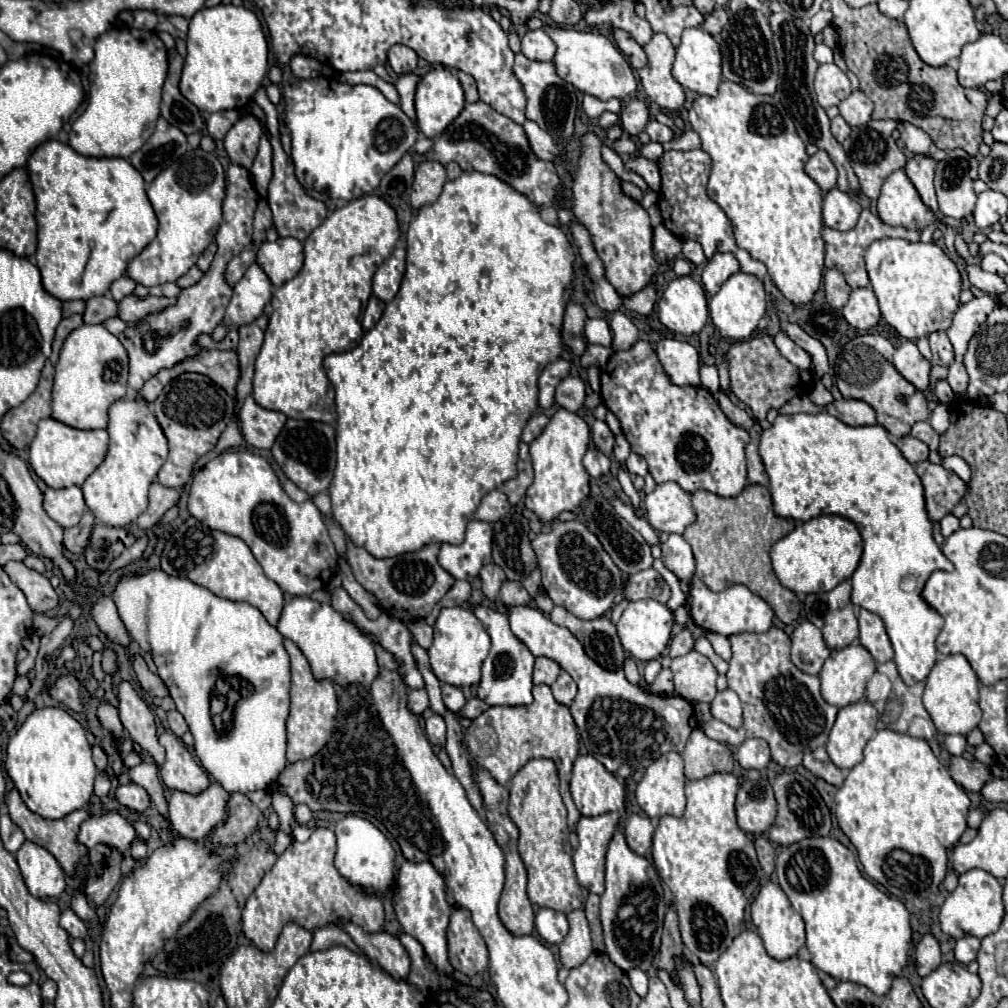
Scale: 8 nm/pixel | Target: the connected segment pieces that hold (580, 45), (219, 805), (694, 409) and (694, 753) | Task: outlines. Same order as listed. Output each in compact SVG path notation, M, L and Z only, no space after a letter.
M545 27L545 31L551 35L551 39L557 45L557 53L553 59L557 75L567 83L571 83L575 89L593 95L601 101L609 101L611 97L623 101L637 91L637 81L629 63L615 49L615 45L601 33L591 33L591 31L583 33L583 31L561 29L561 27Z
M211 783L211 787L199 795L173 791L169 799L171 829L185 839L203 841L217 823L223 821L227 799L229 793L217 783Z
M637 341L631 349L619 351L619 353L613 353L613 355L611 355L611 359L607 361L607 365L601 369L601 397L603 397L603 403L607 405L607 409L613 411L613 413L619 417L623 435L627 437L627 441L629 441L629 445L631 445L631 451L637 453L637 455L641 455L641 457L647 461L649 473L653 475L653 479L655 479L657 483L675 481L675 483L679 483L687 493L695 493L697 489L705 489L705 491L711 491L711 493L721 495L721 497L737 497L737 495L745 489L745 485L747 485L747 459L745 459L745 447L747 447L749 441L751 441L749 433L747 433L745 429L733 425L733 423L725 417L725 413L721 411L719 403L717 403L715 397L709 393L709 389L705 389L705 387L677 387L677 385L673 385L673 383L665 377L661 365L659 365L659 361L657 361L655 349L653 349L647 341Z
M695 729L681 753L687 779L703 779L713 773L731 773L733 755L725 743L709 739L701 729Z

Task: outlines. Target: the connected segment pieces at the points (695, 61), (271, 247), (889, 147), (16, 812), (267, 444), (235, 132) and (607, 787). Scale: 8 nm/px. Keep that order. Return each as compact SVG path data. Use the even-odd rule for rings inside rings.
M701 27L685 29L673 63L673 77L699 95L717 95L721 81L721 51L717 41Z
M279 237L277 241L265 241L257 253L259 265L275 287L293 279L303 267L303 243L295 237Z
M869 121L863 127L853 127L851 135L843 141L843 149L851 161L851 167L859 179L861 185L861 193L867 195L871 201L877 201L879 191L883 181L887 179L889 173L903 169L905 167L905 155L903 151L895 145L891 133L897 129L897 121Z
M13 789L13 791L7 795L7 807L9 807L9 815L13 817L13 823L21 827L21 831L25 833L25 837L27 837L29 841L45 847L45 849L59 861L59 865L63 867L63 871L65 871L69 877L75 877L79 863L81 863L83 857L87 855L87 847L77 841L77 833L79 833L81 823L83 823L85 819L89 819L91 813L89 813L87 809L77 809L77 811L69 813L65 819L49 821L49 819L39 817L39 815L33 813L33 811L29 811L29 809L25 807L25 803L21 801L17 789Z
M249 395L239 411L239 425L245 441L257 449L271 449L287 417L277 411L259 407Z
M243 115L231 131L225 135L225 149L229 159L245 169L251 169L253 159L257 155L259 139L261 139L261 123L253 115Z
M579 755L572 768L571 797L581 815L593 817L621 811L625 791L601 761L591 755Z

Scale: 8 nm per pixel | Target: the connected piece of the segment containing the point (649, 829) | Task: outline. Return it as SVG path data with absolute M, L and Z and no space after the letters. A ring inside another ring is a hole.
M629 815L625 821L625 837L627 837L627 845L637 853L637 855L645 855L647 849L651 847L651 837L653 837L653 823L649 817L643 815Z

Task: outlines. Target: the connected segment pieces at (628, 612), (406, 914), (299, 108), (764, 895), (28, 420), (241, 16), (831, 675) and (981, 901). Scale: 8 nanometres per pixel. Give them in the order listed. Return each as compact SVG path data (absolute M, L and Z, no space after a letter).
M631 601L617 623L617 633L623 649L637 661L657 659L671 639L671 629L673 629L673 613L659 601Z
M429 861L401 863L397 873L397 893L393 895L393 905L395 905L395 915L403 927L403 933L415 937L423 945L429 961L439 971L451 975L453 967L447 961L447 939L445 939L451 905L447 903L447 897L445 897L443 877L437 873L437 869L433 869Z
M327 77L299 79L283 85L285 101L285 125L291 135L291 159L295 163L295 175L305 189L327 191L333 199L353 201L371 193L381 177L407 153L417 141L417 129L399 105L393 105L373 85L347 85Z
M767 883L761 887L759 895L751 903L751 919L765 943L769 957L773 957L777 961L795 957L799 953L799 949L805 945L805 923L803 923L801 915L791 907L789 899L785 897L785 893L781 891L781 887L777 883Z
M43 377L37 389L19 407L3 415L1 435L11 447L25 449L35 437L37 423L51 417L51 387L53 379Z
M217 5L199 9L189 21L187 57L181 75L181 95L201 111L245 107L267 75L267 41L261 23L245 7Z
M849 645L831 651L819 673L821 695L829 705L839 709L857 703L865 697L865 685L873 673L875 661L865 647Z
M971 869L959 875L957 889L948 895L940 908L939 923L943 933L951 935L953 939L963 937L965 933L975 935L977 939L983 939L999 929L1003 915L1005 915L1005 909L1001 901L999 881L983 869Z

